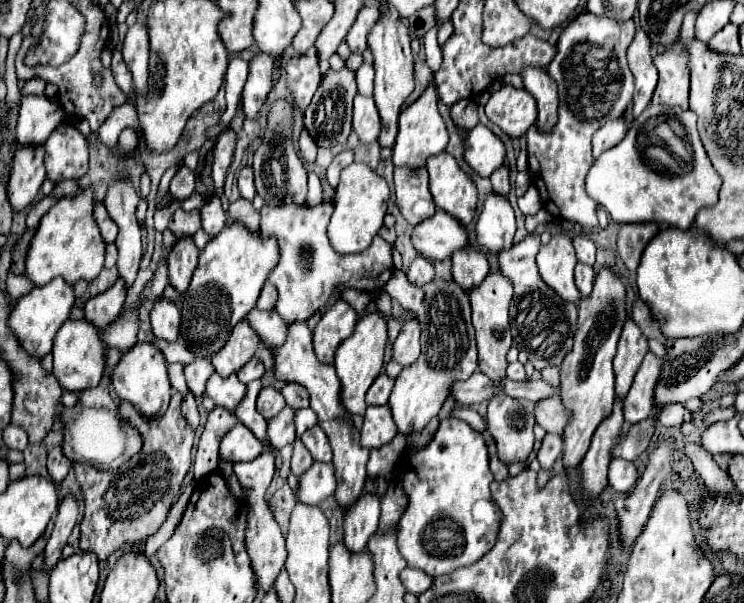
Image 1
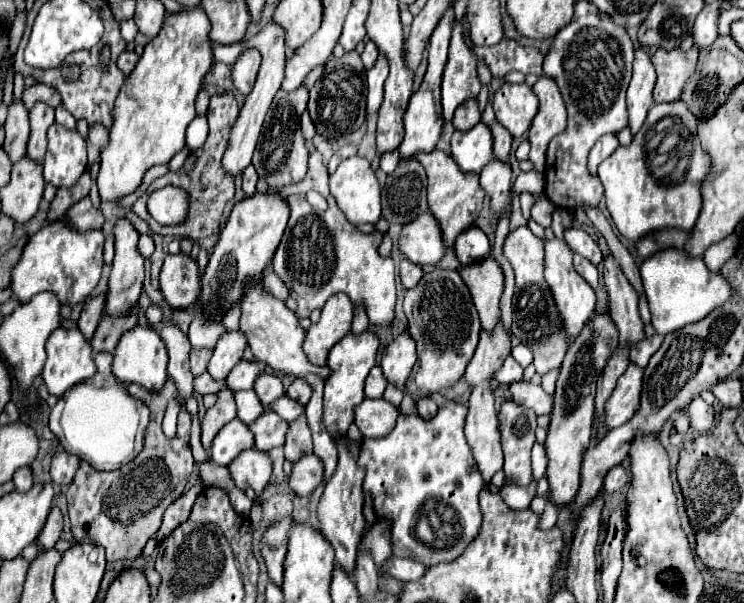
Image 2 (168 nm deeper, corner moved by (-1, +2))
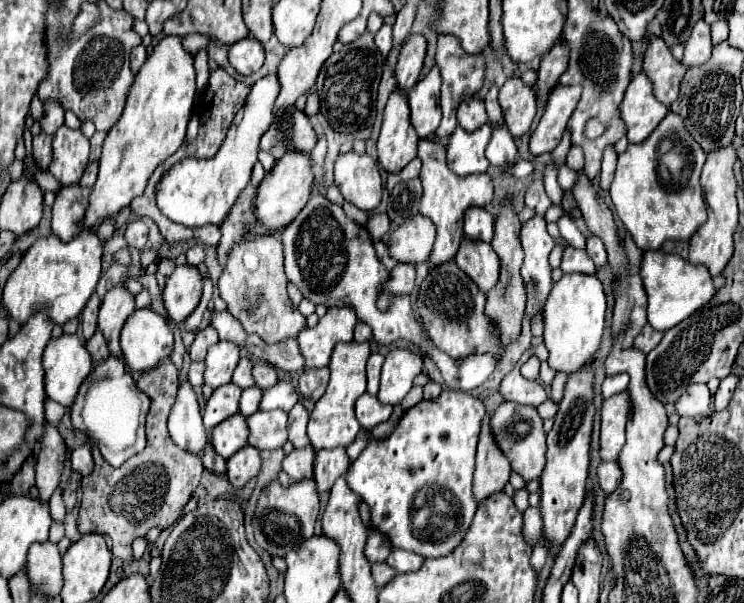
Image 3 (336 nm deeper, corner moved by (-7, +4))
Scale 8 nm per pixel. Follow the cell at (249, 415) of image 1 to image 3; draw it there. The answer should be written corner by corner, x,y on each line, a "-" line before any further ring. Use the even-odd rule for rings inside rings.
257,386
243,390
241,400
239,400
239,414
243,414
245,418
255,414
259,410
259,402
261,402
261,390

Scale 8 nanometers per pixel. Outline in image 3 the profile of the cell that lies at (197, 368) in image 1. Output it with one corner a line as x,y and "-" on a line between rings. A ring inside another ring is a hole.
207,326
205,330
199,330
191,348
189,348
191,360
205,360
205,354
207,354
209,346
213,346
217,342
219,342
219,336
217,336
217,330
213,326

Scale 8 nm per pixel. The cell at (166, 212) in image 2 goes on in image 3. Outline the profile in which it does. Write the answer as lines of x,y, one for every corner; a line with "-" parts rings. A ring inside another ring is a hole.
267,74
265,78
257,80
251,88
245,106
237,112
233,130
229,130
221,150
213,158
185,158
165,174
157,188
157,206
169,220
187,228
201,228
205,224
219,226
227,220
239,194
251,180
251,172
259,152
259,138
273,122
271,110
277,94
277,74

